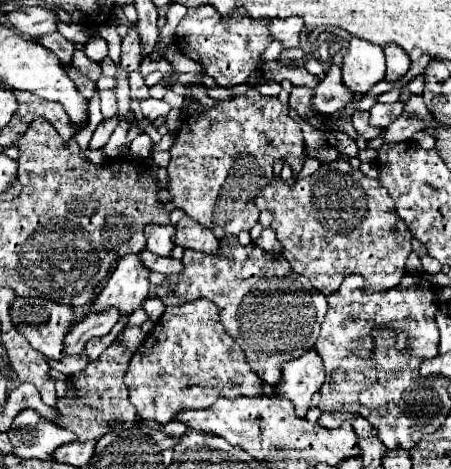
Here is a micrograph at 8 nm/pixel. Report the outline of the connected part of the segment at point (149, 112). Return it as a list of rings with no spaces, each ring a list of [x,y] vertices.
[[[146,98],[146,118],[156,120],[160,116],[168,116],[170,106],[164,100],[156,100],[156,98]]]

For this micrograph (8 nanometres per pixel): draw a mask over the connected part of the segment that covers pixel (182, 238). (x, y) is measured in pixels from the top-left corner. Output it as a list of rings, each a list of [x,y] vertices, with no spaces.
[[[186,216],[176,224],[174,244],[182,246],[182,248],[206,252],[206,254],[218,254],[220,252],[218,238],[210,230],[206,230],[206,226],[198,224],[198,222],[194,222],[192,218],[186,218]]]

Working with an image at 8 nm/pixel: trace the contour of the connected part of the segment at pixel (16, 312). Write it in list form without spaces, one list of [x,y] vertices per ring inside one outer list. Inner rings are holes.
[[[16,298],[10,310],[12,322],[20,334],[26,336],[30,346],[38,352],[42,352],[46,358],[52,360],[62,360],[66,356],[64,348],[64,338],[74,326],[74,310],[72,306],[60,304],[60,302],[50,302],[46,298]]]

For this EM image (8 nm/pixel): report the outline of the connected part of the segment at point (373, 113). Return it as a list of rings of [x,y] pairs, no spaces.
[[[394,102],[394,104],[374,104],[370,108],[370,124],[374,126],[382,126],[388,128],[404,110],[402,102]]]

